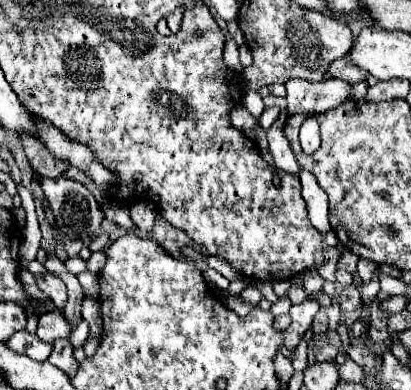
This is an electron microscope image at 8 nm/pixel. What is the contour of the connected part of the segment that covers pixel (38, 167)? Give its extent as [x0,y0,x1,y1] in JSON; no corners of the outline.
[20,133,70,178]

